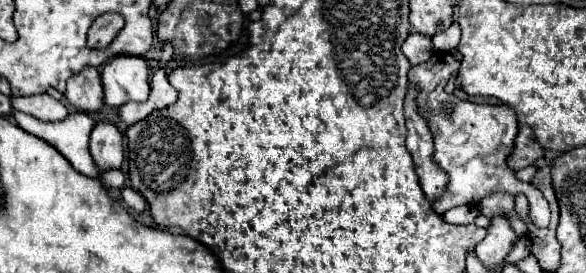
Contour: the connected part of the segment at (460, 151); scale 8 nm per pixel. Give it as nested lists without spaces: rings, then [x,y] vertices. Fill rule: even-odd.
[[[434,52],[430,60],[416,64],[408,70],[408,84],[418,90],[416,106],[418,114],[428,120],[428,128],[434,136],[434,160],[448,172],[450,184],[442,198],[434,204],[438,214],[444,214],[456,206],[478,206],[482,198],[494,192],[508,192],[512,196],[524,194],[530,202],[530,218],[538,226],[548,224],[548,202],[530,182],[516,178],[516,170],[508,166],[508,158],[514,152],[514,140],[518,134],[518,120],[510,106],[474,104],[460,100],[454,94],[444,92],[448,78],[460,68],[460,60],[450,52]]]

